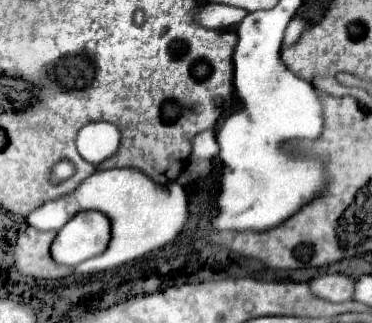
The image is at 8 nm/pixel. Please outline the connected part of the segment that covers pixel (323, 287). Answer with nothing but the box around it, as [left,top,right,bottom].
[310,275,356,303]

